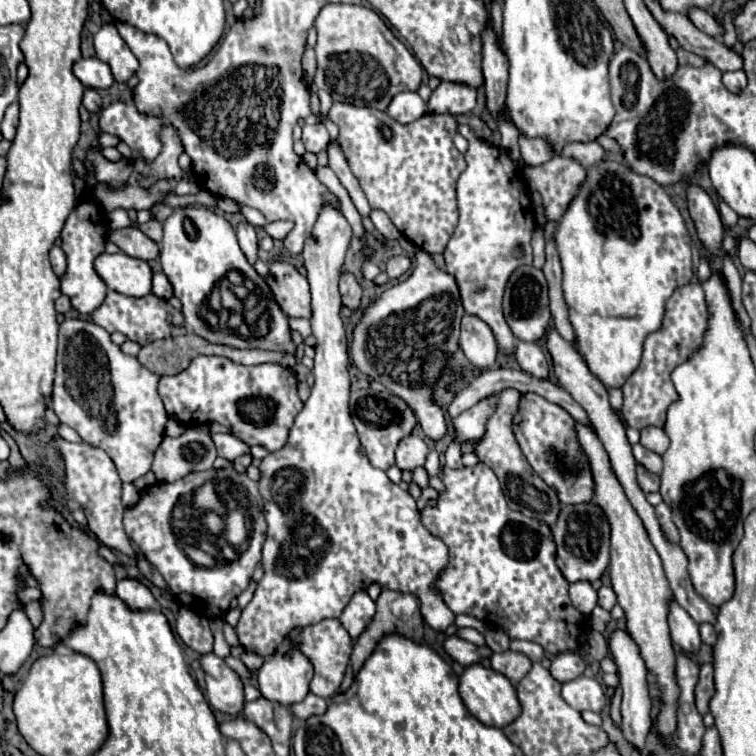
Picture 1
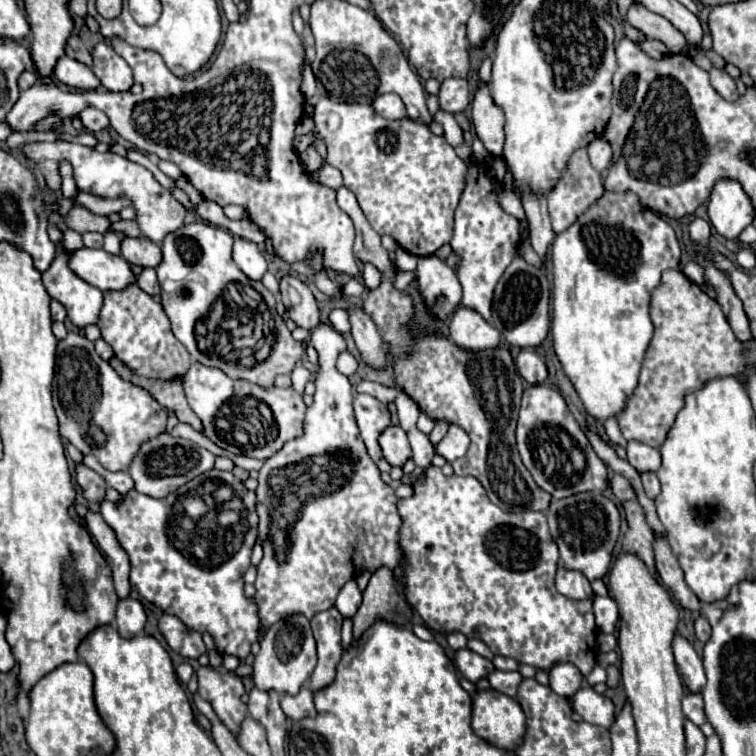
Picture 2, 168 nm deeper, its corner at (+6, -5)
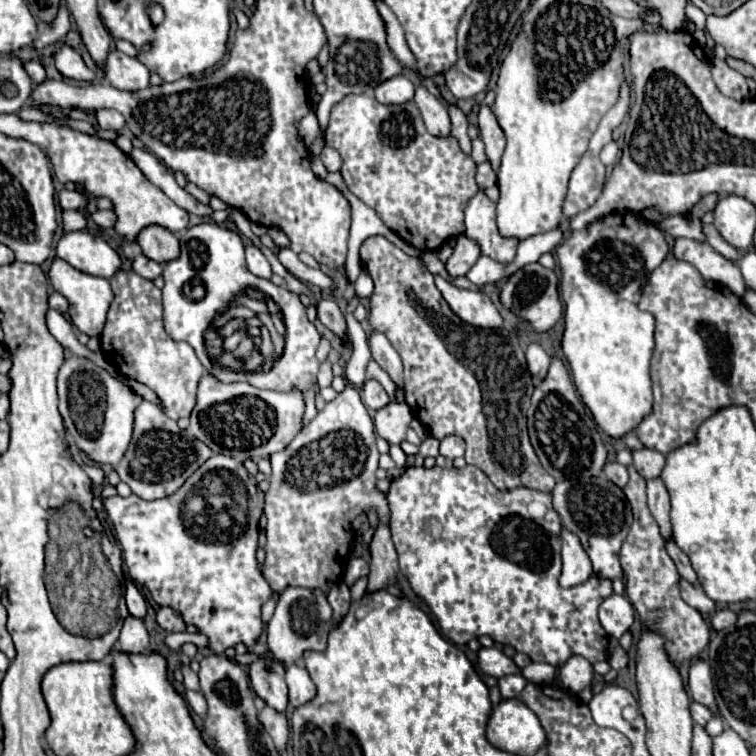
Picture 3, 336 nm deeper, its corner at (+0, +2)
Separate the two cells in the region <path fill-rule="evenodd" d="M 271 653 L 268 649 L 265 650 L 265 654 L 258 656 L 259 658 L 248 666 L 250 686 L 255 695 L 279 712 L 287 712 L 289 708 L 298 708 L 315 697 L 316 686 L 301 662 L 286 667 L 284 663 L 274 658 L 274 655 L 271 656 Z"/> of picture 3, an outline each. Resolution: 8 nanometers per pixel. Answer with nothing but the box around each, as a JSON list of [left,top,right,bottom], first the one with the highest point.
[[248,649,288,712],[286,662,316,708]]

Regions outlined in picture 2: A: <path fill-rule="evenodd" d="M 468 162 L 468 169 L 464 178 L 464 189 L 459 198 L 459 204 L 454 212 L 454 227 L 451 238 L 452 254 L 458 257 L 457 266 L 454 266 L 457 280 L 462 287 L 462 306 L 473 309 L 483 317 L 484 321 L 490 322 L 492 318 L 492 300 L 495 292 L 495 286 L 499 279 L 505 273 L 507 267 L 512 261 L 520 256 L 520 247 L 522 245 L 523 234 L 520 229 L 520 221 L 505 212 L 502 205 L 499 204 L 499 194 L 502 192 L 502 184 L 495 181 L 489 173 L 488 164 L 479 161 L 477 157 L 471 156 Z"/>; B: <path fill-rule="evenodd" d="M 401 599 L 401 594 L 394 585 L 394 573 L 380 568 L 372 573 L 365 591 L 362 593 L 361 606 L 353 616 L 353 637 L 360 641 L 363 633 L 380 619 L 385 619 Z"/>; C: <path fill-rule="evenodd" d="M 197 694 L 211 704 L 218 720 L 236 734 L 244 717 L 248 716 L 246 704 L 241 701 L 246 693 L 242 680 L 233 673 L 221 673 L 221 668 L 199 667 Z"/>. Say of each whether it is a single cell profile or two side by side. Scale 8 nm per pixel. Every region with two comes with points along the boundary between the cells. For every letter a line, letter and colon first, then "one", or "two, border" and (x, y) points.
A: one
B: one
C: one

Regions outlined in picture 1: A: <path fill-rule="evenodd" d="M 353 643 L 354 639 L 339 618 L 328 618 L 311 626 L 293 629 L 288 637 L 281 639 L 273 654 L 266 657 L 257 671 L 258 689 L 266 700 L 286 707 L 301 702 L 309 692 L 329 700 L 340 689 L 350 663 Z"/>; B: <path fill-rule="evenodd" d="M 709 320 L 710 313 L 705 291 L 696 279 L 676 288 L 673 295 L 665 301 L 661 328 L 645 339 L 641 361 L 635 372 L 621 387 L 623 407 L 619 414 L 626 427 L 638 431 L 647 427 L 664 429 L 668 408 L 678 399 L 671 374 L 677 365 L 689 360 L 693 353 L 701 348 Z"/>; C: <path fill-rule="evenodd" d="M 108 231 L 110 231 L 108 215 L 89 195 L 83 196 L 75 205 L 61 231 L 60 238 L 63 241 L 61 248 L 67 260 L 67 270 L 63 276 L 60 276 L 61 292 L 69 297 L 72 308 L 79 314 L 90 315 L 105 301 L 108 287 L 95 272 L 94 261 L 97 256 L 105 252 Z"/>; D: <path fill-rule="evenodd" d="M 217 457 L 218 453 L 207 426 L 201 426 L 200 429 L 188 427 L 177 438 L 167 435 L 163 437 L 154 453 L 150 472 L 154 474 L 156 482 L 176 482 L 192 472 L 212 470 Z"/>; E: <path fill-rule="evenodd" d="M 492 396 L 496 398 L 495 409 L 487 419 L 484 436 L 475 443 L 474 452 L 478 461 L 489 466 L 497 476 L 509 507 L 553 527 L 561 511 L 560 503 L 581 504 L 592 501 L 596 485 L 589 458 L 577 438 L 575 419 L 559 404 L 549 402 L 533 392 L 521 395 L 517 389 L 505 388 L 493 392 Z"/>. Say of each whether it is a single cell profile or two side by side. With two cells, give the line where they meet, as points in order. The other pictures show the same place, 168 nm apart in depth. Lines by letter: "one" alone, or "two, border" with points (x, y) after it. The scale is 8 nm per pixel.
A: two, border (287, 637), (299, 645), (300, 650), (312, 664), (313, 675), (309, 681), (310, 691)
B: one
C: one
D: one
E: two, border (521, 395), (517, 410), (513, 416), (512, 433), (530, 467), (554, 491), (560, 502)

